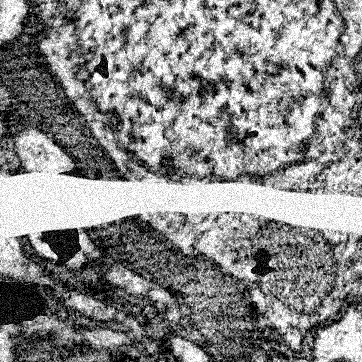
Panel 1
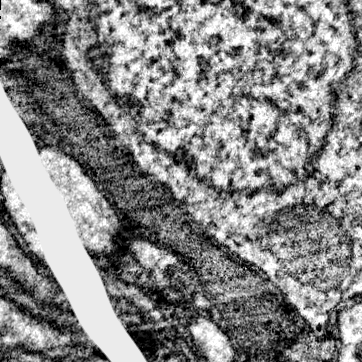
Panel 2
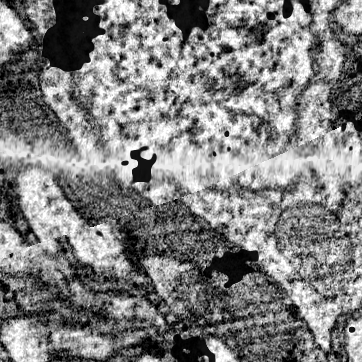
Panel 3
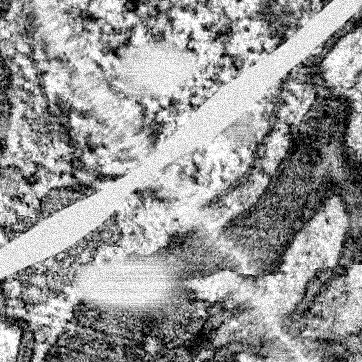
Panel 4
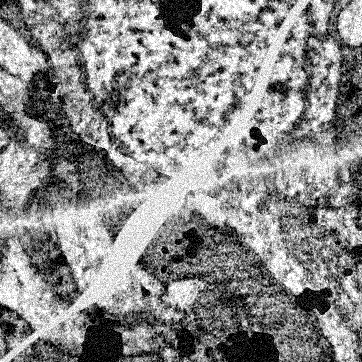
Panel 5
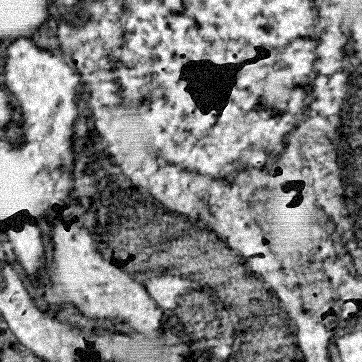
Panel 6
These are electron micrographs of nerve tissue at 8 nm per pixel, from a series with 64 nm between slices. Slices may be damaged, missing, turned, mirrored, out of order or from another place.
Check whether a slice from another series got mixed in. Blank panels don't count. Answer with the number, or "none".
none

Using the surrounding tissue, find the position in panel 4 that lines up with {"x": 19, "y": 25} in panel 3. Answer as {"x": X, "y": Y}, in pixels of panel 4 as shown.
{"x": 343, "y": 36}

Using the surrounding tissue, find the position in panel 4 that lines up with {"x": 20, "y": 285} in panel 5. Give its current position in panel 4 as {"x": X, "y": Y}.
{"x": 360, "y": 302}

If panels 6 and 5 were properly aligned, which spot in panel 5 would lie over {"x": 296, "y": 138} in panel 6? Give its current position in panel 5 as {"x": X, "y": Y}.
{"x": 285, "y": 145}

